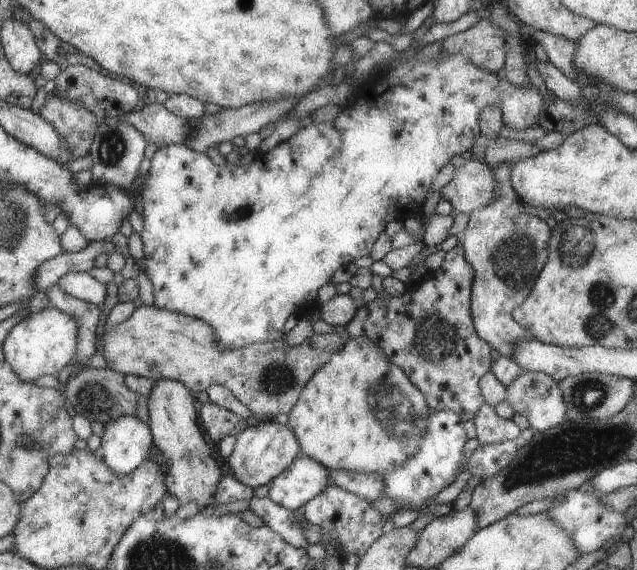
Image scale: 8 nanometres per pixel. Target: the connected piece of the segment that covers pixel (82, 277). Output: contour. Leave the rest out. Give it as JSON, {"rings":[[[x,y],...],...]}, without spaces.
{"rings":[[[86,271],[66,273],[58,282],[66,294],[101,307],[106,298],[106,285],[98,282]]]}

